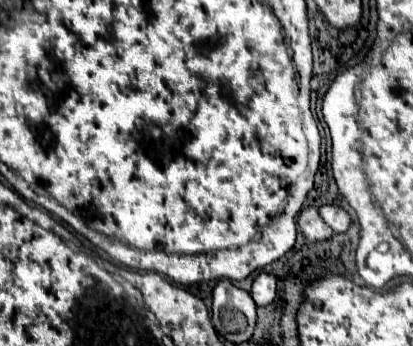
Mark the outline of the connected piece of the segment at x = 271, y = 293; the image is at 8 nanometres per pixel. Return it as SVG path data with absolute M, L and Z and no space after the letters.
M260 272L252 284L252 298L258 306L266 306L276 296L276 278L268 272Z

